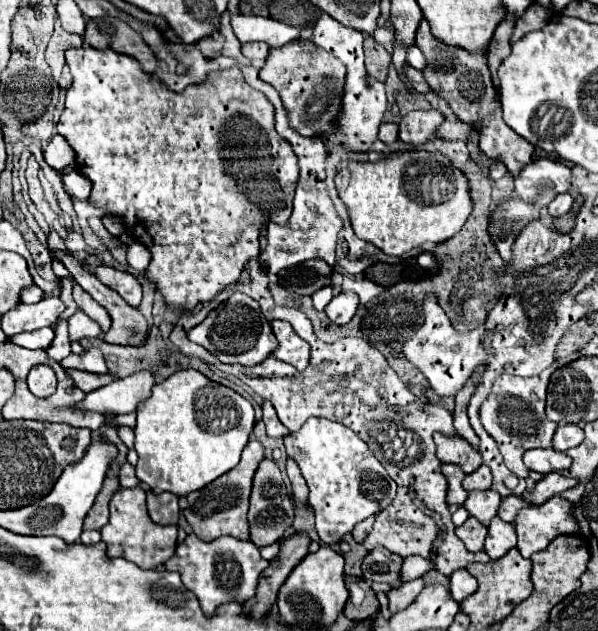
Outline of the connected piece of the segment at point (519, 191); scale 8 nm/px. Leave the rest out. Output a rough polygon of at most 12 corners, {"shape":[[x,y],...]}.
{"shape":[[548,158],[514,180],[516,198],[492,212],[488,232],[510,262],[522,228],[572,186],[572,170]]}

